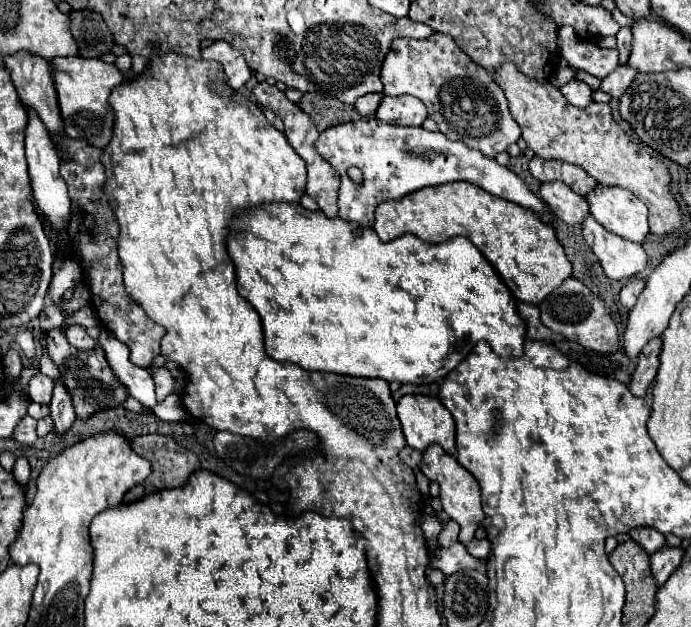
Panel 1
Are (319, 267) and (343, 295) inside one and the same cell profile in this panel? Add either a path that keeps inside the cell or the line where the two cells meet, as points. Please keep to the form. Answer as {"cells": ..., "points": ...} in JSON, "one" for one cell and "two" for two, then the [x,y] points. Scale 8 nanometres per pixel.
{"cells":"one","points":[[334,281]]}

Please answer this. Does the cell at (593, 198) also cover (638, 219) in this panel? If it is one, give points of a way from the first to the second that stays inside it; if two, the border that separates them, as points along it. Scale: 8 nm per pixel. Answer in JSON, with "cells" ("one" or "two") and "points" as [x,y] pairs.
{"cells":"one","points":[[613,199]]}

